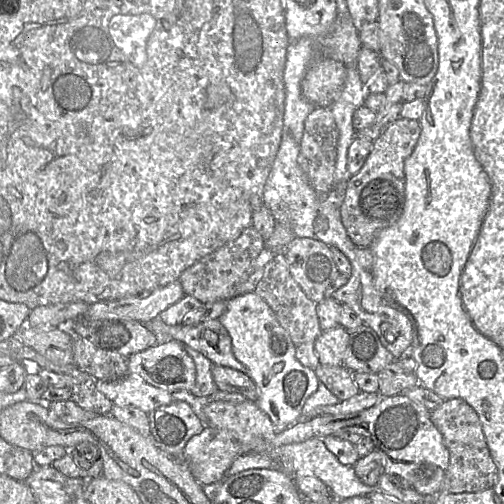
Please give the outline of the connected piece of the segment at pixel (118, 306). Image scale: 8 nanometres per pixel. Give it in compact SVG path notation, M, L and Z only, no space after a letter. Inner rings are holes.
M176 280L148 294L94 303L89 305L85 316L90 319L124 318L148 323L184 295L179 280Z

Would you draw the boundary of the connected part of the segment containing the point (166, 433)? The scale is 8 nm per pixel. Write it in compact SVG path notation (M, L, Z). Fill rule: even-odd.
M178 400L152 410L147 418L155 443L174 458L183 456L189 439L205 426L189 404Z

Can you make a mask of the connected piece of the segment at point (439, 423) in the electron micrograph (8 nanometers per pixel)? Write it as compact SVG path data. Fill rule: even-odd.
M463 399L444 400L431 411L431 420L443 436L450 453L450 462L441 484L440 492L471 493L494 488L498 469L483 432L482 423L476 411Z

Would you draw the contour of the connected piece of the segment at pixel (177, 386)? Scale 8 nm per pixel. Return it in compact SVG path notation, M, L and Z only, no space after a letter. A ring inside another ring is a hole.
M174 339L129 356L128 372L169 393L190 391L196 381L193 359Z

